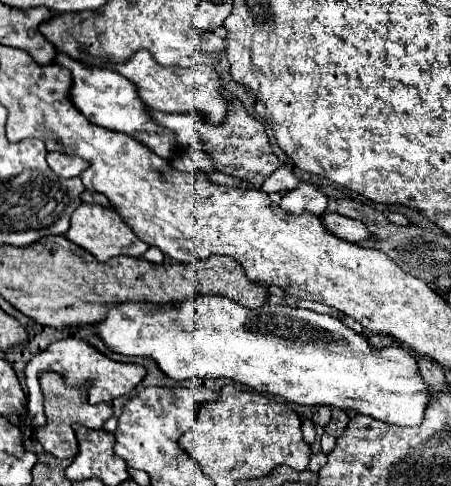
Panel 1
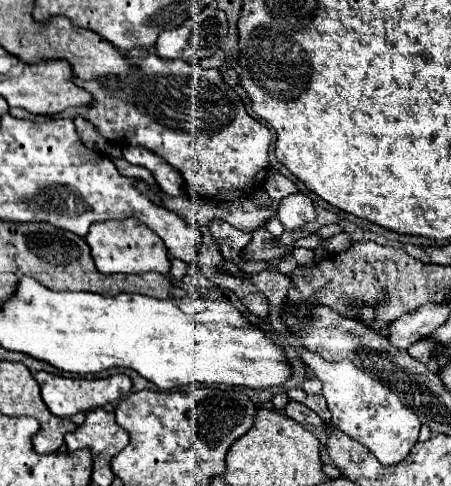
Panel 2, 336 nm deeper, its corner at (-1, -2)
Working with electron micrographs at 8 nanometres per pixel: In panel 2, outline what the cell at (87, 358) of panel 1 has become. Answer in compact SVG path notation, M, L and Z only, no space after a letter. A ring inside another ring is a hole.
M42 370L34 378L40 384L42 398L44 398L46 406L60 418L68 418L68 416L72 416L80 410L94 410L94 408L100 408L102 404L108 404L108 402L118 402L120 398L124 398L132 390L132 380L126 374L114 374L114 376L108 376L108 378L72 380L72 378L56 376L56 374L50 374L50 372Z

